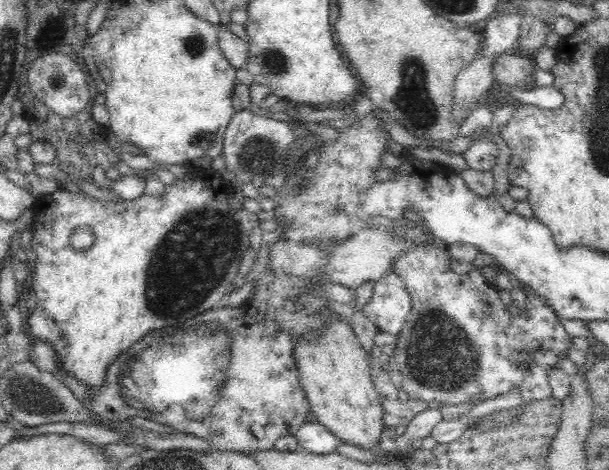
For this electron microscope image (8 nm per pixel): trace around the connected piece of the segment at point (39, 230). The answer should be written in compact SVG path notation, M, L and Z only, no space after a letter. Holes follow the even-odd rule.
M192 164L188 166L187 174L183 178L174 177L172 183L164 185L164 191L158 197L144 192L136 199L106 201L89 196L84 190L72 193L64 186L60 186L52 193L36 196L32 203L31 224L33 237L31 243L34 246L33 255L36 260L30 264L33 269L30 275L33 280L31 290L34 291L38 300L34 311L31 312L32 316L28 319L27 325L30 326L30 335L42 341L47 339L56 350L63 369L67 373L71 373L76 380L84 386L100 388L107 377L106 367L108 367L108 363L112 363L112 359L115 359L118 353L126 351L138 339L142 339L152 330L160 330L169 325L180 324L180 322L186 321L188 317L197 316L220 305L230 293L233 282L239 273L240 263L249 251L252 229L261 224L257 213L250 212L244 207L234 208L230 205L230 198L234 195L235 186L235 184L225 180L213 168L198 167ZM82 225L92 229L94 243L90 248L76 249L71 245L70 236L74 233L74 229L82 228Z

